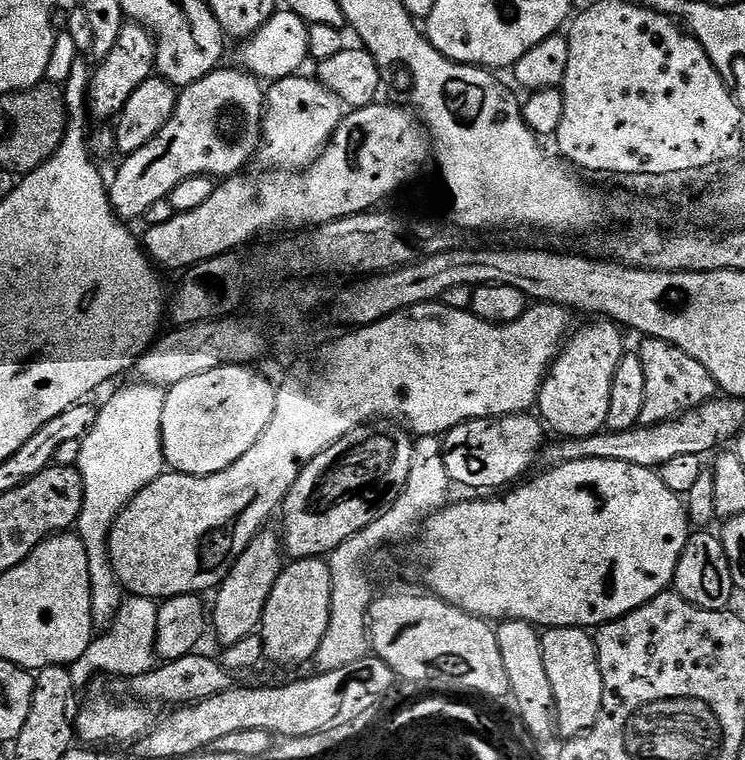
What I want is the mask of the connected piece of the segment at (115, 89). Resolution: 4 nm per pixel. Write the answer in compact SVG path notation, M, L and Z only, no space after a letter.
M125 23L122 34L118 34L118 42L110 54L106 54L95 65L92 80L88 84L88 106L93 121L108 122L119 116L120 112L130 101L130 96L144 82L154 76L156 67L156 41L151 32L142 24Z

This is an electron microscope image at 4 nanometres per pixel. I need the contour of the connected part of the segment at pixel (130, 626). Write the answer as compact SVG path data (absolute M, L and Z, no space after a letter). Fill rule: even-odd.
M130 596L119 608L112 623L102 633L99 633L86 648L78 661L69 665L69 672L78 690L84 689L96 676L118 676L129 680L148 673L157 667L156 655L157 601L146 599L145 596Z

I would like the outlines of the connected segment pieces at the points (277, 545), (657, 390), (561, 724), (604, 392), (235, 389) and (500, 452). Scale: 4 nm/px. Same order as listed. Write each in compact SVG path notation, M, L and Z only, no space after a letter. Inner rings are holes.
M270 528L261 529L246 550L237 557L235 566L216 590L216 606L213 614L212 611L210 614L211 625L212 622L214 624L212 632L221 647L234 645L259 629L270 591L284 569L282 558L284 559L283 541L279 533L270 531Z
M644 338L641 341L638 355L642 370L646 373L646 398L640 404L638 417L641 425L673 420L675 416L702 406L717 395L716 380L708 373L706 366L702 366L702 362L690 358L690 354L678 350L664 340Z
M549 628L541 635L540 641L542 662L546 662L550 690L554 690L555 731L561 732L564 738L580 736L598 722L602 710L602 670L598 666L593 633L583 628Z
M600 318L597 324L588 324L580 333L573 335L561 347L559 356L552 361L548 375L544 378L544 385L540 387L538 397L538 416L549 429L556 431L555 435L560 438L586 438L599 432L605 431L610 414L610 390L614 386L614 374L620 365L620 359L626 354L624 348L625 333L613 321Z
M231 364L206 370L206 374L194 374L194 378L186 378L186 382L167 389L162 438L169 469L188 476L218 474L234 466L262 438L262 430L274 418L277 385L256 370L247 364Z
M518 412L510 416L486 420L465 420L463 424L451 428L442 440L448 477L452 479L453 485L459 486L461 484L464 488L507 489L509 486L515 485L525 475L523 472L535 460L538 460L546 443L544 432L546 433L545 425L535 415L528 412Z

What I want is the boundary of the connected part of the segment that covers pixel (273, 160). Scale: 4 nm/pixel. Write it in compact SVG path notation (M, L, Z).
M297 74L271 81L264 97L258 160L268 170L295 172L310 167L330 142L346 115L346 106L325 84L311 75Z

